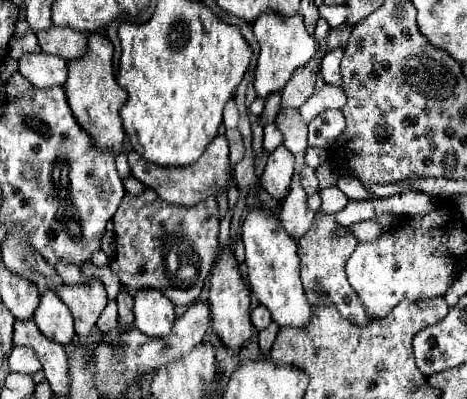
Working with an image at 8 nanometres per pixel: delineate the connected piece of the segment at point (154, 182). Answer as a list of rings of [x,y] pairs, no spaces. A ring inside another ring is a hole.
[[[217,135],[205,149],[205,153],[191,165],[185,167],[161,167],[145,161],[139,157],[137,151],[131,151],[129,155],[131,173],[135,179],[139,179],[145,187],[153,189],[163,201],[167,203],[179,203],[179,205],[195,205],[209,195],[215,195],[219,189],[227,189],[227,171],[229,171],[229,147],[225,135]]]

